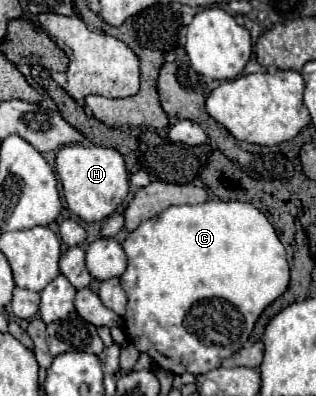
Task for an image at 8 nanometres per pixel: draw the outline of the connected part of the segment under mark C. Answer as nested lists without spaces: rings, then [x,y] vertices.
[[[208,200],[204,204],[194,204],[194,206],[170,206],[160,216],[142,222],[134,232],[130,232],[128,238],[124,240],[122,248],[128,256],[128,268],[124,272],[124,292],[128,294],[128,308],[126,308],[126,316],[124,316],[126,332],[140,352],[148,352],[148,356],[154,362],[158,362],[160,368],[170,370],[172,374],[192,372],[198,376],[198,374],[206,374],[206,372],[218,368],[224,358],[232,356],[234,352],[238,352],[242,348],[242,344],[248,340],[258,316],[264,312],[264,308],[268,304],[272,304],[280,294],[284,294],[284,290],[288,288],[288,282],[290,282],[290,266],[286,260],[286,250],[284,250],[274,226],[268,222],[268,218],[256,206],[252,206],[248,202]]]

